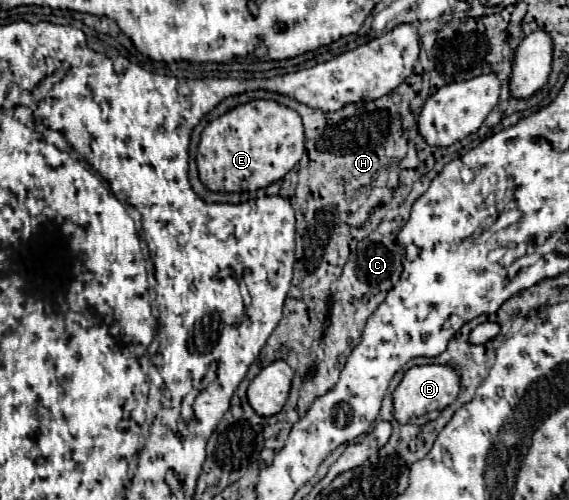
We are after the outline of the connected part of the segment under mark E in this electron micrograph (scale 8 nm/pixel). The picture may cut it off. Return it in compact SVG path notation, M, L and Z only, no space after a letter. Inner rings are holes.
M251 101L211 121L197 149L201 183L215 193L257 191L283 179L303 155L301 117L275 101Z

